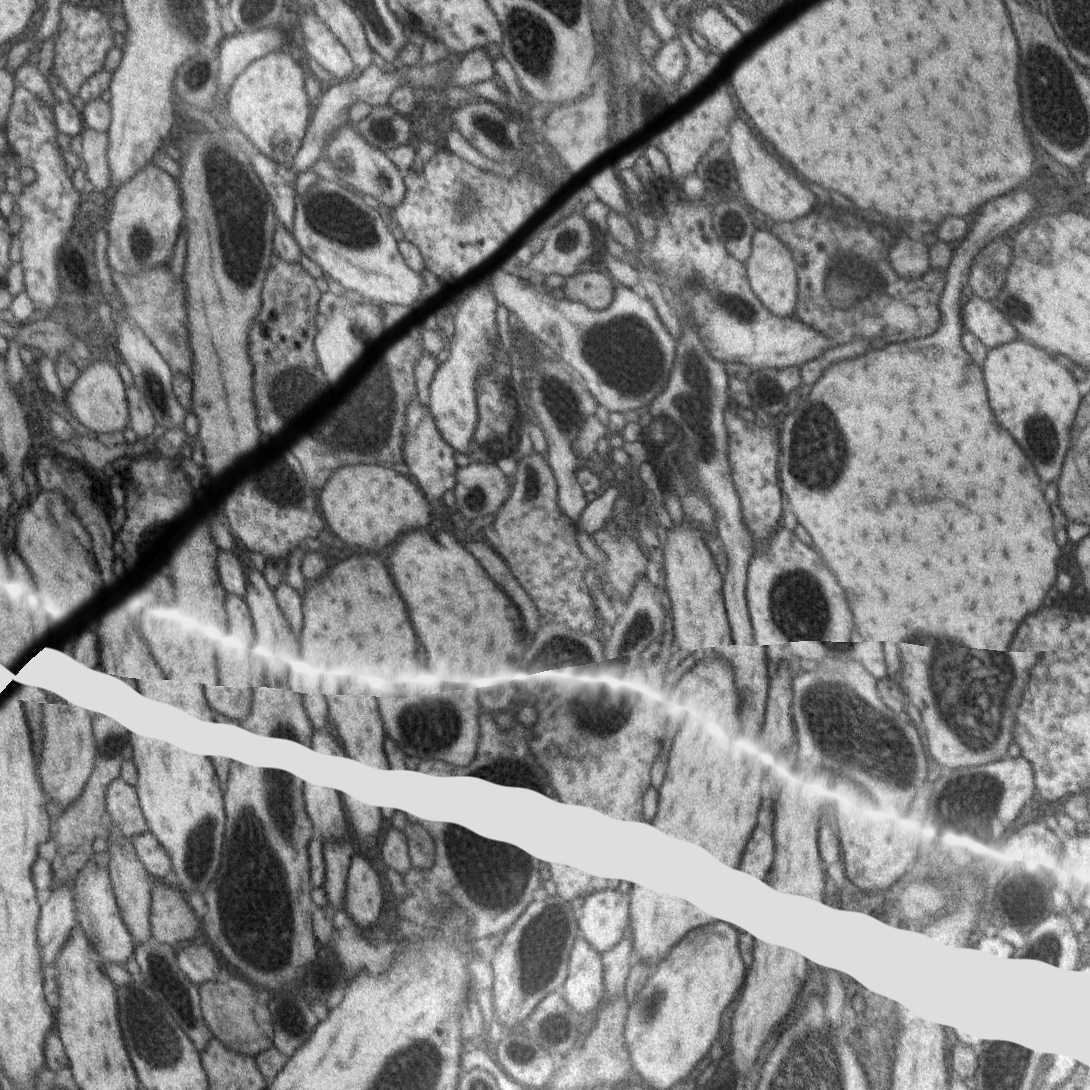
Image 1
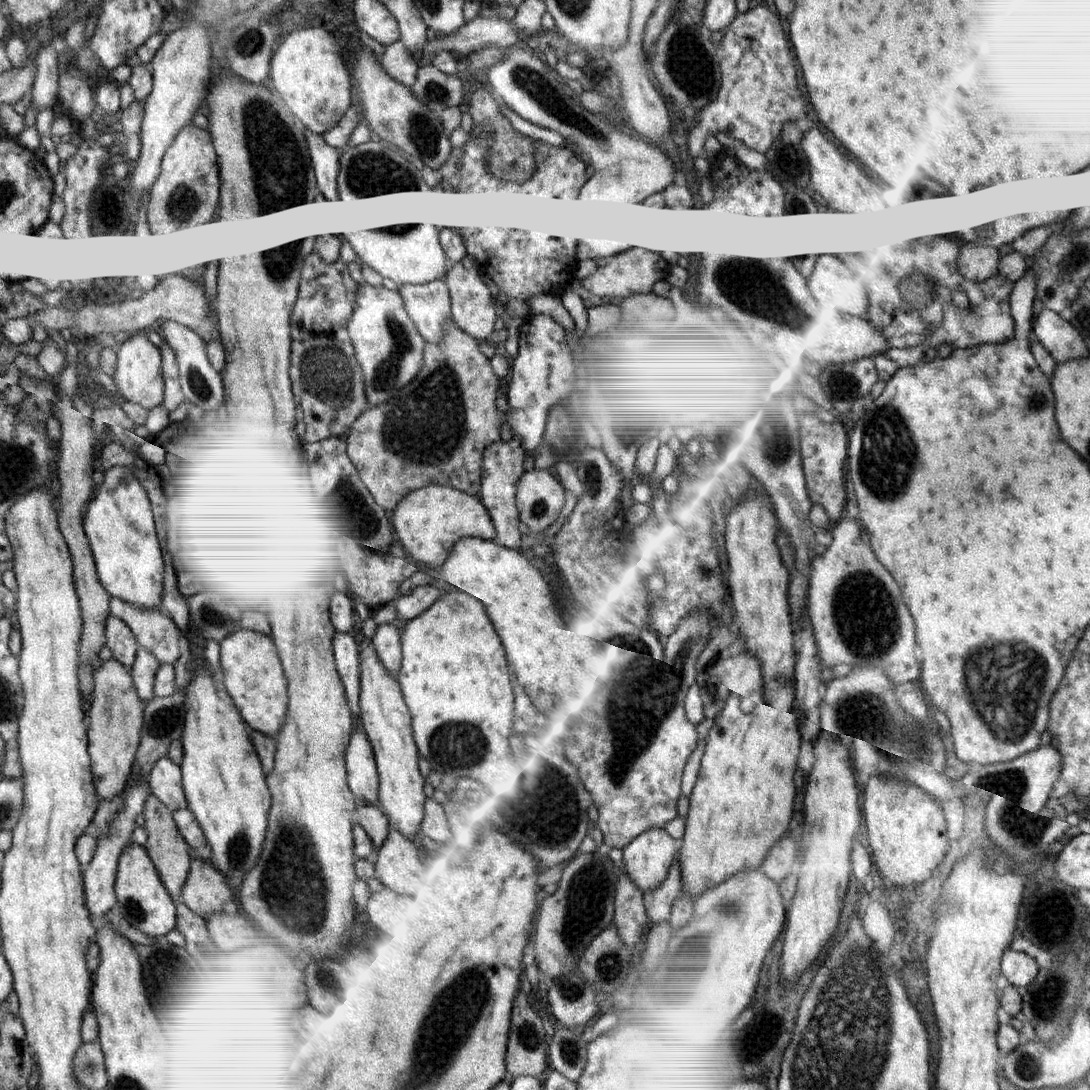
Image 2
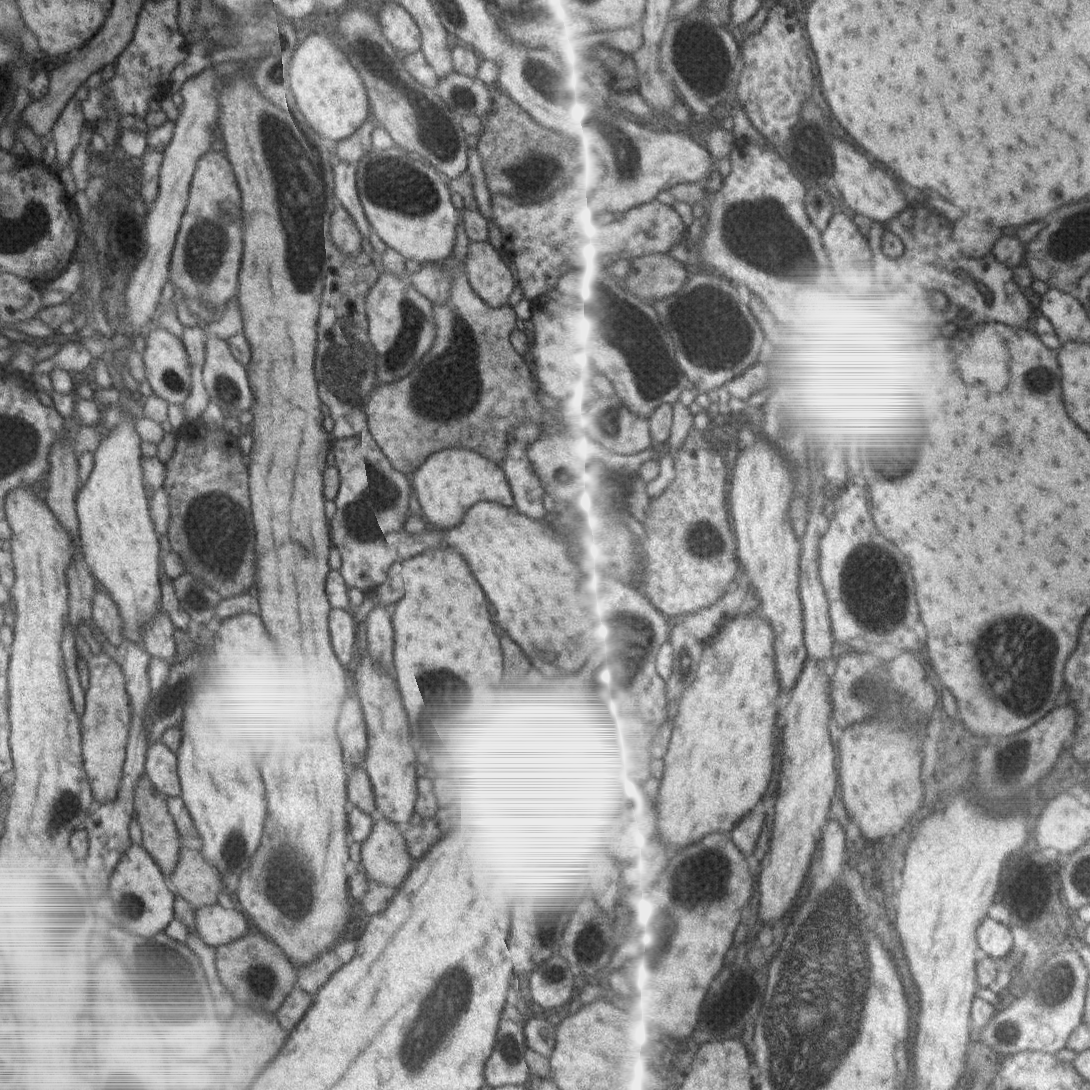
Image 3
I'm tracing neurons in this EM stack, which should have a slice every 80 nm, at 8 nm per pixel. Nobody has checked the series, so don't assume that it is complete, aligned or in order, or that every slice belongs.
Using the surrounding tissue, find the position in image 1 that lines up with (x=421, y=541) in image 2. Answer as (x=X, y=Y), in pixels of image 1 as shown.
(x=354, y=521)

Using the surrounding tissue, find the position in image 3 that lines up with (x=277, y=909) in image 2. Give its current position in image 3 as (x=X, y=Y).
(x=270, y=898)

